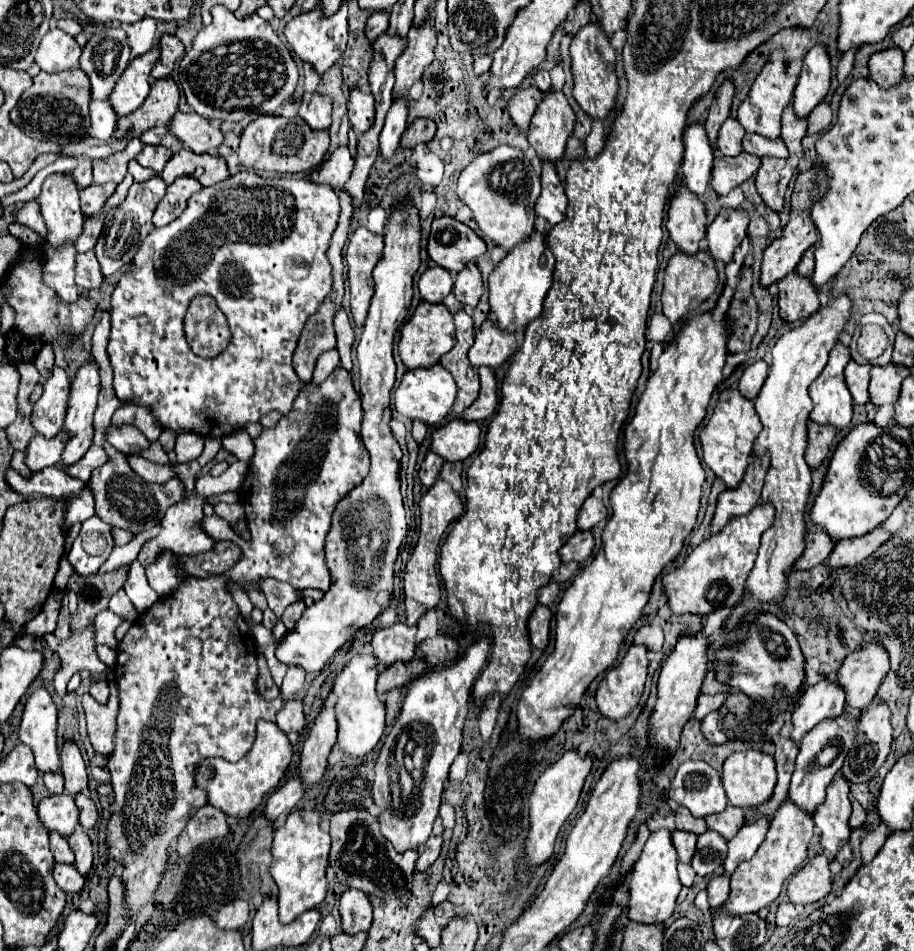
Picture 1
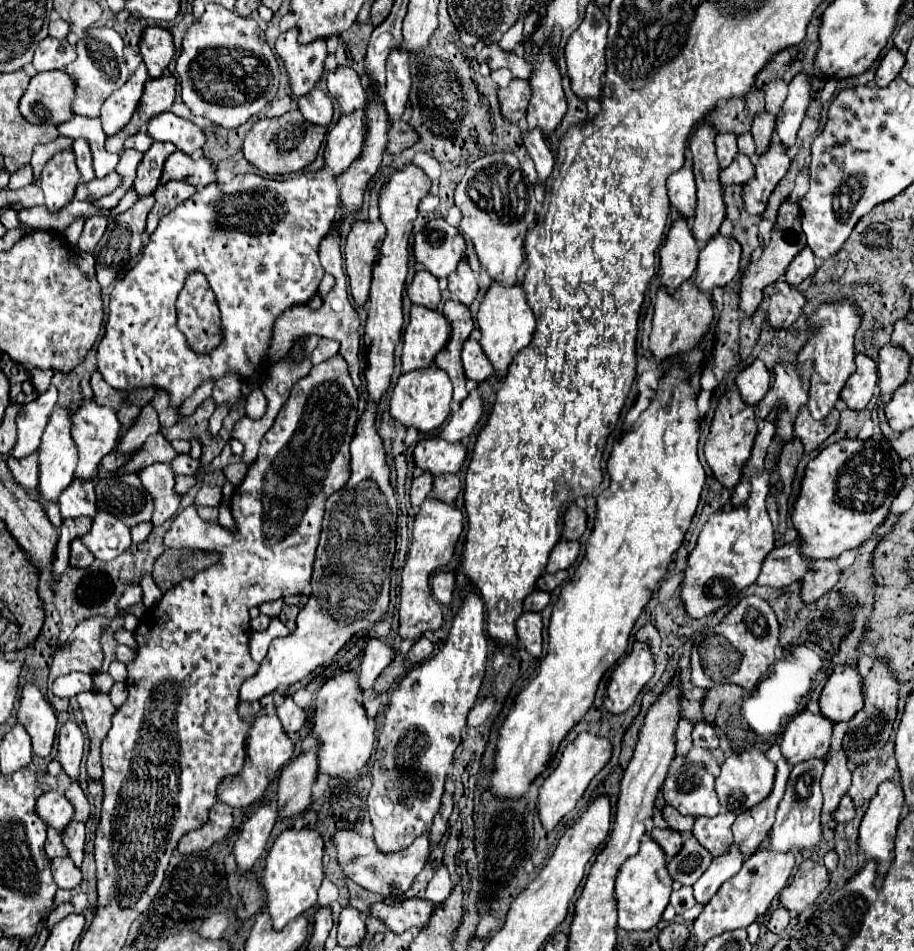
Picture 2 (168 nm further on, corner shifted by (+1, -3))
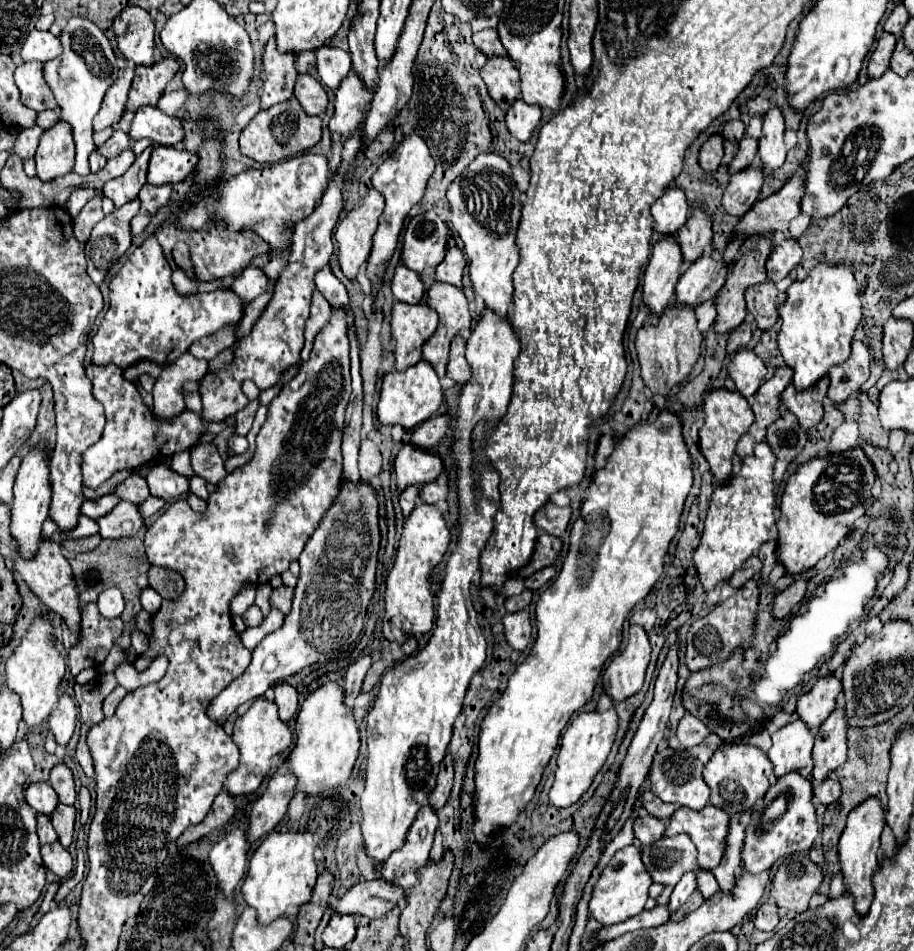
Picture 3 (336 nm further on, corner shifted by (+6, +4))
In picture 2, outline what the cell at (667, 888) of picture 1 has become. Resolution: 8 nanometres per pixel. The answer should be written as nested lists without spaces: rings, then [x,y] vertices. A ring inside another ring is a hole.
[[[645,839],[641,843],[641,849],[637,855],[633,855],[629,861],[623,863],[617,883],[615,883],[615,893],[617,893],[617,909],[619,909],[619,921],[617,925],[625,931],[649,931],[661,921],[661,915],[665,907],[669,905],[669,897],[673,891],[673,879],[669,871],[665,869],[667,857],[653,843],[653,839]]]

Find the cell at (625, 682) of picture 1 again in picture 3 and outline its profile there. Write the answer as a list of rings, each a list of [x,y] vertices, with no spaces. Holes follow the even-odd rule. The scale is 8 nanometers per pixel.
[[[630,626],[628,646],[612,658],[604,672],[604,692],[612,700],[626,700],[640,692],[650,662],[650,642],[642,626]]]

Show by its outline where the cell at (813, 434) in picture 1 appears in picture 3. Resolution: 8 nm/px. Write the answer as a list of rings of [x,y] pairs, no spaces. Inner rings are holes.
[[[828,376],[820,378],[820,384],[816,384],[816,388],[812,390],[808,388],[808,392],[796,392],[794,384],[790,384],[782,392],[782,404],[798,416],[798,422],[804,430],[810,430],[822,420],[824,414],[822,404],[826,398],[826,390],[828,390]]]

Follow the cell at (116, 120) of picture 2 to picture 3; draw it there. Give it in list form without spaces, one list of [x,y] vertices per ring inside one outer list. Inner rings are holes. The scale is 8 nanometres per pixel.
[[[126,68],[124,74],[108,88],[102,108],[94,116],[94,130],[104,130],[108,126],[118,126],[118,122],[124,116],[124,106],[128,100],[128,90],[132,86],[132,76],[134,70]]]

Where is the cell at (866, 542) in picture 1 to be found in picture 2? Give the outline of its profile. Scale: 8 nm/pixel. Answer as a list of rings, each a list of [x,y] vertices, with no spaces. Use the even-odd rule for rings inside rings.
[[[823,559],[823,561],[813,561],[811,571],[803,577],[803,589],[801,589],[801,597],[805,601],[813,601],[819,599],[821,595],[825,595],[827,591],[831,591],[837,581],[839,581],[841,569],[837,565],[837,559]]]

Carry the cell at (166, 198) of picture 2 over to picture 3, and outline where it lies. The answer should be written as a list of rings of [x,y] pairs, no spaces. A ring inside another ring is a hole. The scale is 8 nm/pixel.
[[[144,184],[140,194],[138,194],[138,200],[140,200],[140,210],[138,214],[132,218],[132,234],[140,234],[150,218],[156,214],[156,210],[164,204],[168,204],[170,200],[170,192],[172,192],[172,186],[170,184],[164,184],[164,186],[152,186],[152,184]]]

